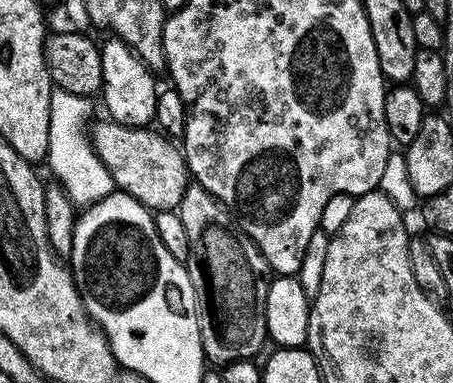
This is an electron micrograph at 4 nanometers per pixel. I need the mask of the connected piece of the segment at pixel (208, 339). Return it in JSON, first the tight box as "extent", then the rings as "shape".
{"extent":[177,186,269,365],"shape":[[[187,186],[177,210],[189,237],[189,257],[185,266],[189,281],[193,281],[195,300],[199,302],[197,325],[201,329],[201,345],[206,362],[226,365],[242,359],[254,360],[263,343],[268,342],[265,325],[265,297],[269,282],[267,258],[259,251],[258,245],[241,230],[231,212],[204,187]]]}

